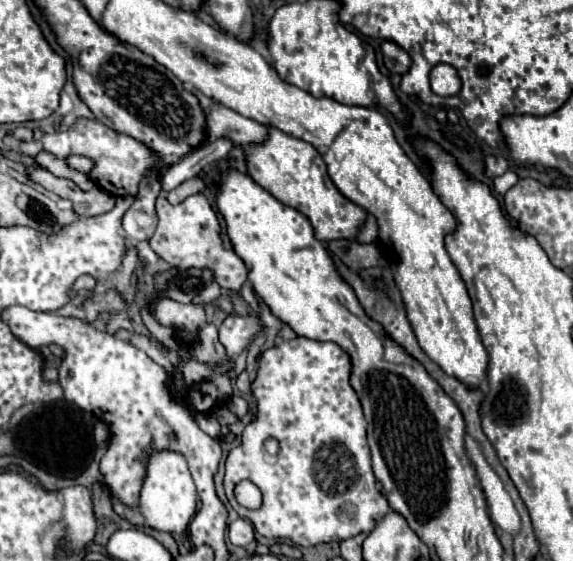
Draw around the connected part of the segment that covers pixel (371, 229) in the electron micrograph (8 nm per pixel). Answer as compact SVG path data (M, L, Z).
M367 215L363 227L359 229L357 237L355 237L359 243L375 243L377 241L377 223L371 215Z

